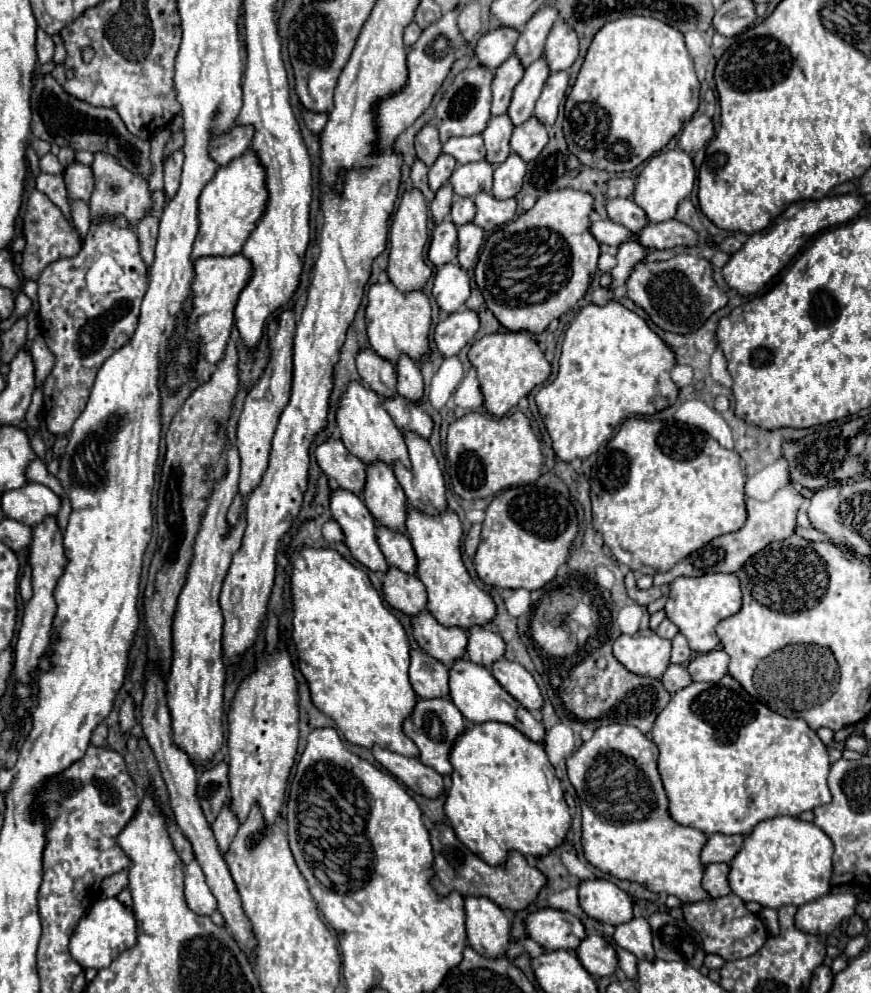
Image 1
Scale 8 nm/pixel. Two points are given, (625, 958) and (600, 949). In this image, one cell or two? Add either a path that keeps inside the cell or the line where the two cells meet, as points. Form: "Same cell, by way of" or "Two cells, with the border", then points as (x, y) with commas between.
Two cells, with the border (607, 939), (607, 941), (610, 944), (612, 944), (612, 946), (614, 946), (616, 952), (618, 953), (619, 967)

